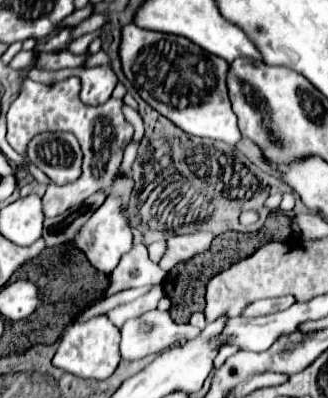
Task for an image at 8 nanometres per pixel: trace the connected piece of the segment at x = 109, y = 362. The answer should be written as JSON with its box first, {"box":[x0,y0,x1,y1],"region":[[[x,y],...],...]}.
{"box":[53,316,121,380],"region":[[[93,316],[91,320],[85,320],[85,322],[73,322],[71,326],[67,326],[67,330],[61,336],[59,348],[53,356],[53,364],[81,378],[105,380],[115,372],[121,360],[117,356],[119,340],[121,340],[119,328],[107,316]]]}

